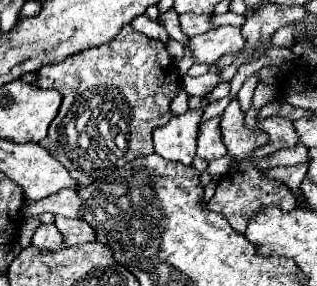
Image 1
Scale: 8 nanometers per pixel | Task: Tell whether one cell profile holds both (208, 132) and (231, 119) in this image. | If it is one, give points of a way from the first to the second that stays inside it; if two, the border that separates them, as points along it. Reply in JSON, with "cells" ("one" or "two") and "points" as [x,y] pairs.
{"cells":"two","points":[[221,115],[220,128],[225,147],[227,148],[227,154]]}

